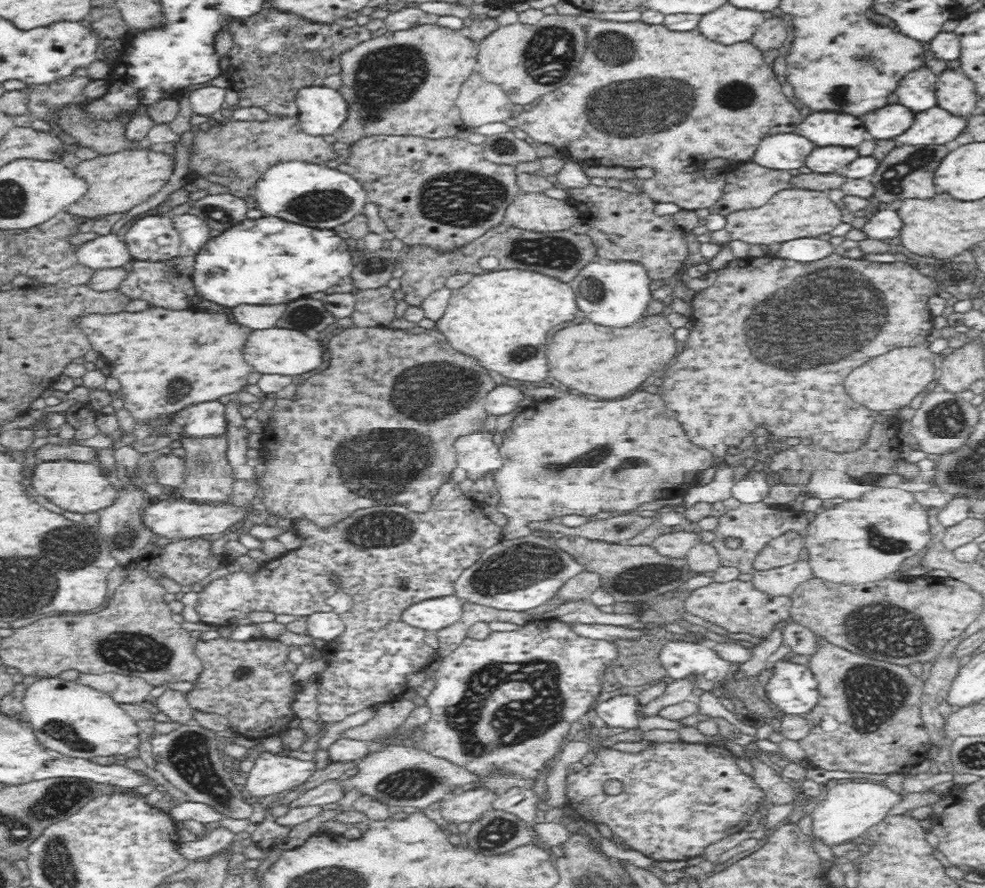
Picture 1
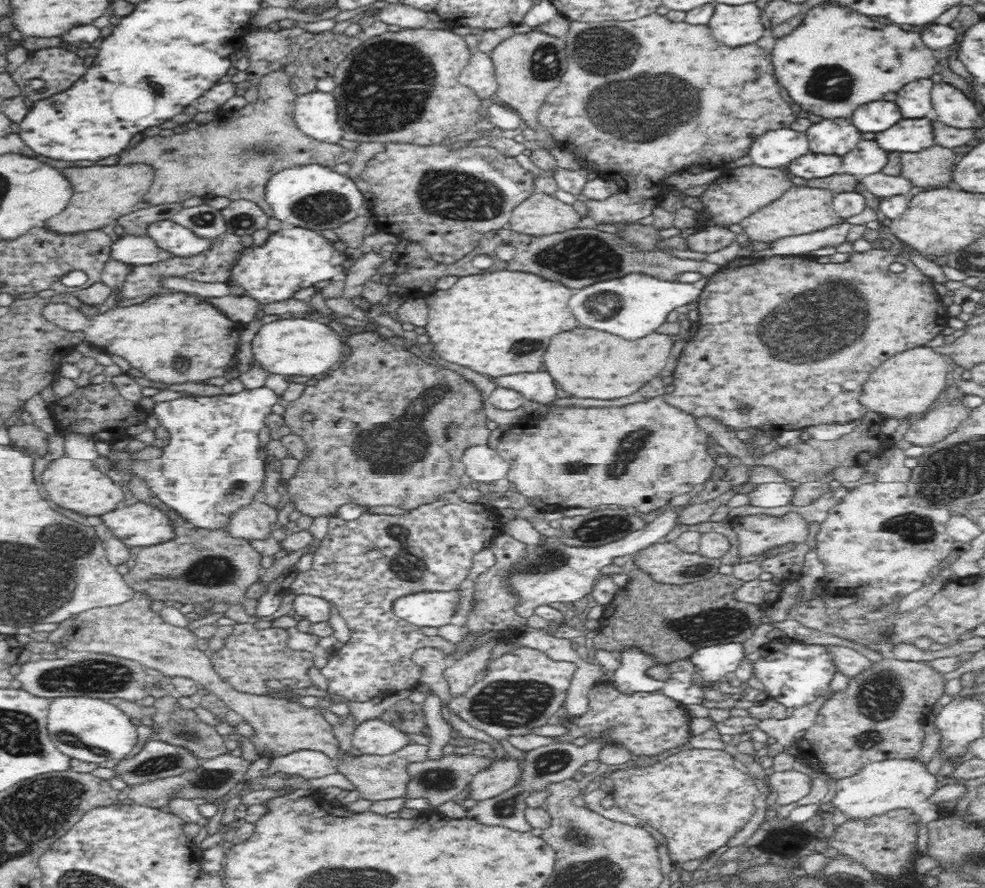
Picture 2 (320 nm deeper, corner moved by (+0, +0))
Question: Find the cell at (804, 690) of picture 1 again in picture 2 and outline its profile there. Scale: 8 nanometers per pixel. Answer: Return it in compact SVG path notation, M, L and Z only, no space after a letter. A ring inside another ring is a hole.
M774 639L761 646L760 650L760 658L753 664L753 672L766 687L765 692L770 699L797 709L813 703L828 692L836 668L825 646Z

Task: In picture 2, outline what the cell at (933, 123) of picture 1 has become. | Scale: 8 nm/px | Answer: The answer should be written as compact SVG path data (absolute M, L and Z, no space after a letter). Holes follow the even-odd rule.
M933 116L903 119L890 130L878 134L878 144L892 152L920 152L936 144Z

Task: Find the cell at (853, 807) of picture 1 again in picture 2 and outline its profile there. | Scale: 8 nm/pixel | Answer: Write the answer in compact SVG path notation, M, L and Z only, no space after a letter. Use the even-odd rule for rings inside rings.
M882 760L865 765L854 776L836 779L836 792L832 802L826 807L825 814L827 816L839 820L870 820L874 816L884 816L888 812L897 811L898 809L910 809L914 814L917 814L923 825L926 825L932 820L936 820L943 816L944 812L937 807L936 804L930 802L930 796L938 789L936 775L928 772L926 766L921 764L919 760Z

